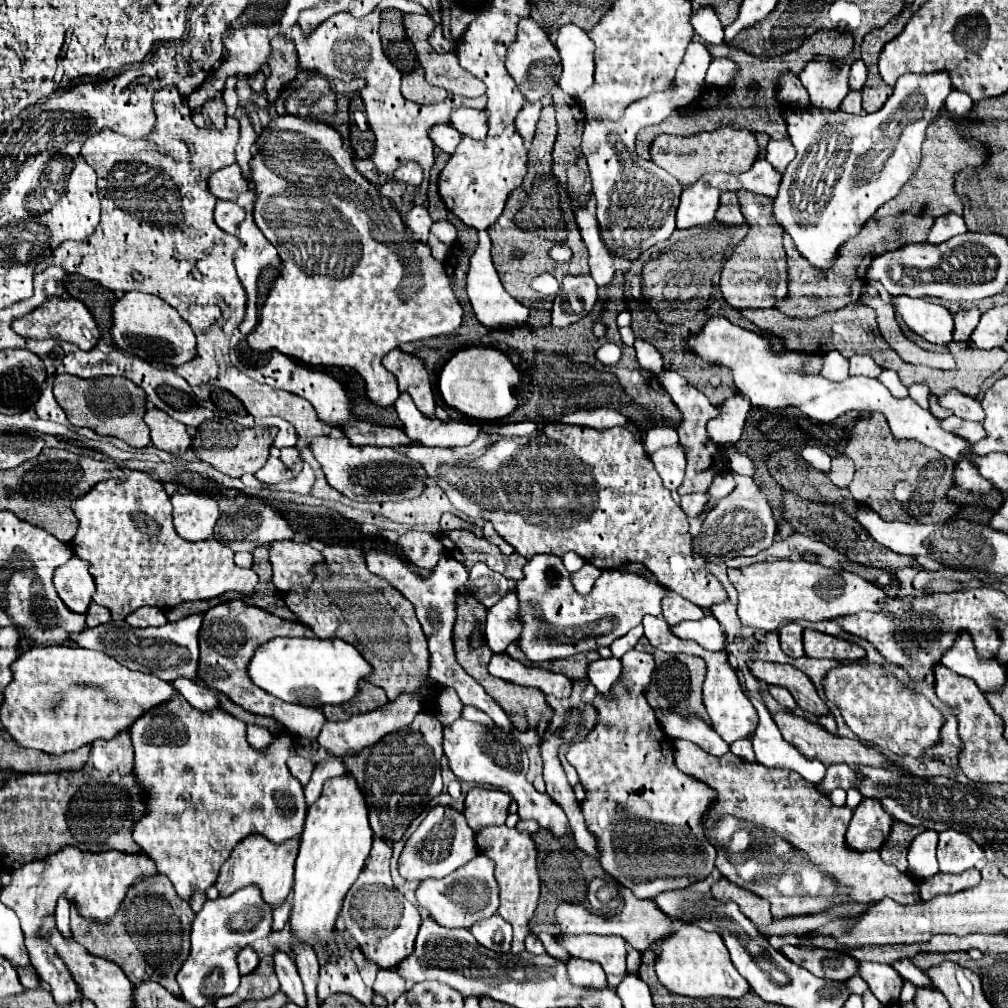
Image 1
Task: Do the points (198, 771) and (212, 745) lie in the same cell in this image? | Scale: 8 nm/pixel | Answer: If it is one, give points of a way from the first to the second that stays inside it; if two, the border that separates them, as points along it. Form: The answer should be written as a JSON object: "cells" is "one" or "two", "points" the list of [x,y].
{"cells":"one","points":[[197,767]]}

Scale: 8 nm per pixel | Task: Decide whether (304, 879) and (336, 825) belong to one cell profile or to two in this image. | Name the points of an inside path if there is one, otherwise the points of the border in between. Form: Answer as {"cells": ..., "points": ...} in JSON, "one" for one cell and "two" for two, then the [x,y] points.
{"cells":"one","points":[[332,836]]}

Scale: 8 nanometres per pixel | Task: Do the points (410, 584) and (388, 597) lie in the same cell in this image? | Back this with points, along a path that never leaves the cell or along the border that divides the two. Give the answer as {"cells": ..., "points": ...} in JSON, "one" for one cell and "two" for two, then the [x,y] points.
{"cells":"two","points":[[366,555],[367,568],[375,576],[386,580],[393,588],[401,592],[414,606],[418,621],[421,623],[423,632],[428,640],[430,665]]}

